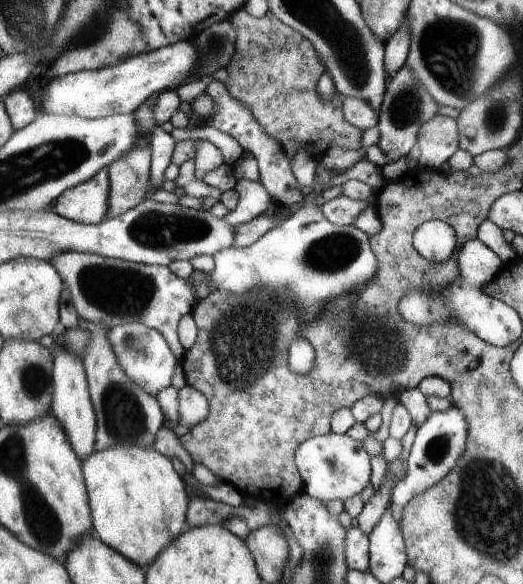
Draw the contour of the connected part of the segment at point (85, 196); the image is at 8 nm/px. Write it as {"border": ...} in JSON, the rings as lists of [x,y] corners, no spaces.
{"border":[[[101,167],[91,178],[66,188],[49,206],[50,210],[79,224],[97,224],[107,208],[109,179],[107,167]]]}

